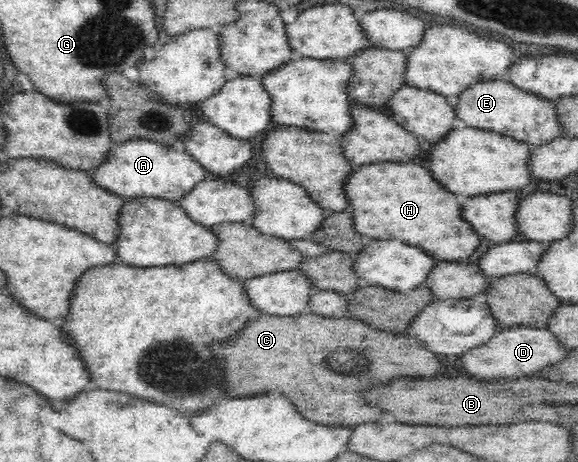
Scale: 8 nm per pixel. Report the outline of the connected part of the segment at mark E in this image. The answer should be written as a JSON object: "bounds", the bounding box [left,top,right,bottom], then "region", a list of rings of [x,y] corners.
{"bounds":[455,80,562,148],"region":[[[491,80],[475,83],[459,95],[455,115],[465,125],[478,130],[491,130],[534,148],[562,134],[553,102],[518,89],[509,81]]]}

